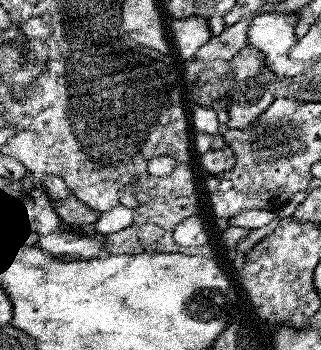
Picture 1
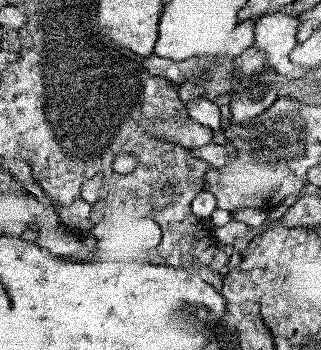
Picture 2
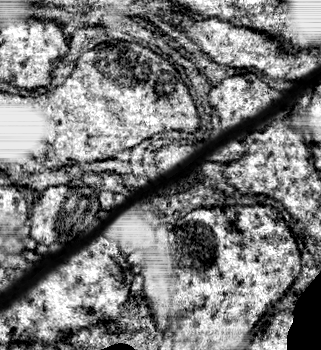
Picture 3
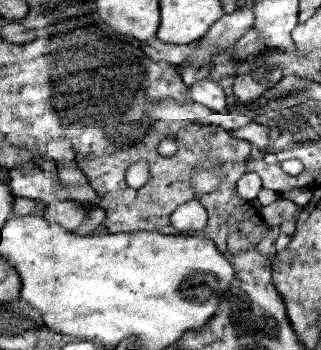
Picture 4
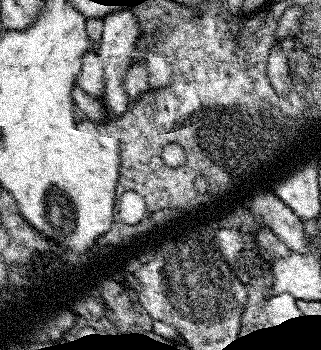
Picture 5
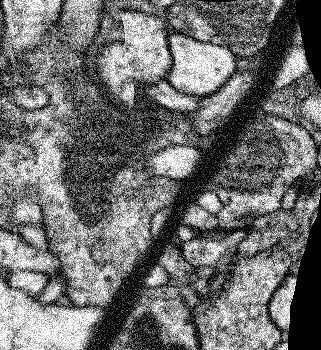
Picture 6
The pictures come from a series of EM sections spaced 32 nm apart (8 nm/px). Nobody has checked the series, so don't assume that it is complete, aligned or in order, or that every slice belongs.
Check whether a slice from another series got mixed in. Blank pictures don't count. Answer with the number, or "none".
3

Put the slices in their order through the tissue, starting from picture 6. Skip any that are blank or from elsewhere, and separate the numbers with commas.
6, 5, 4, 2, 1

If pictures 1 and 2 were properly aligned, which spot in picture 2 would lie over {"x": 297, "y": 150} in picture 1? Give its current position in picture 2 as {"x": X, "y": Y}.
{"x": 296, "y": 152}

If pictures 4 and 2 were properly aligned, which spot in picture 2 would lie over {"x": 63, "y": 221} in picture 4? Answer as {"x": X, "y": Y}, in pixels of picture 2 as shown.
{"x": 54, "y": 247}

